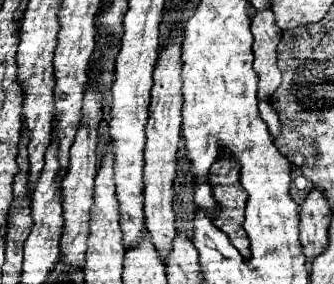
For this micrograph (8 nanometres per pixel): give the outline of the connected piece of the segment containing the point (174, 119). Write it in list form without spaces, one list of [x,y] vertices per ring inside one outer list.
[[[181,31],[179,39],[159,55],[153,73],[153,89],[151,89],[151,107],[149,107],[149,123],[147,123],[147,143],[145,143],[145,169],[143,169],[143,195],[145,195],[145,227],[153,237],[153,243],[165,261],[167,251],[171,249],[171,239],[175,237],[175,215],[173,215],[173,179],[177,169],[177,149],[179,149],[179,127],[181,127]]]

